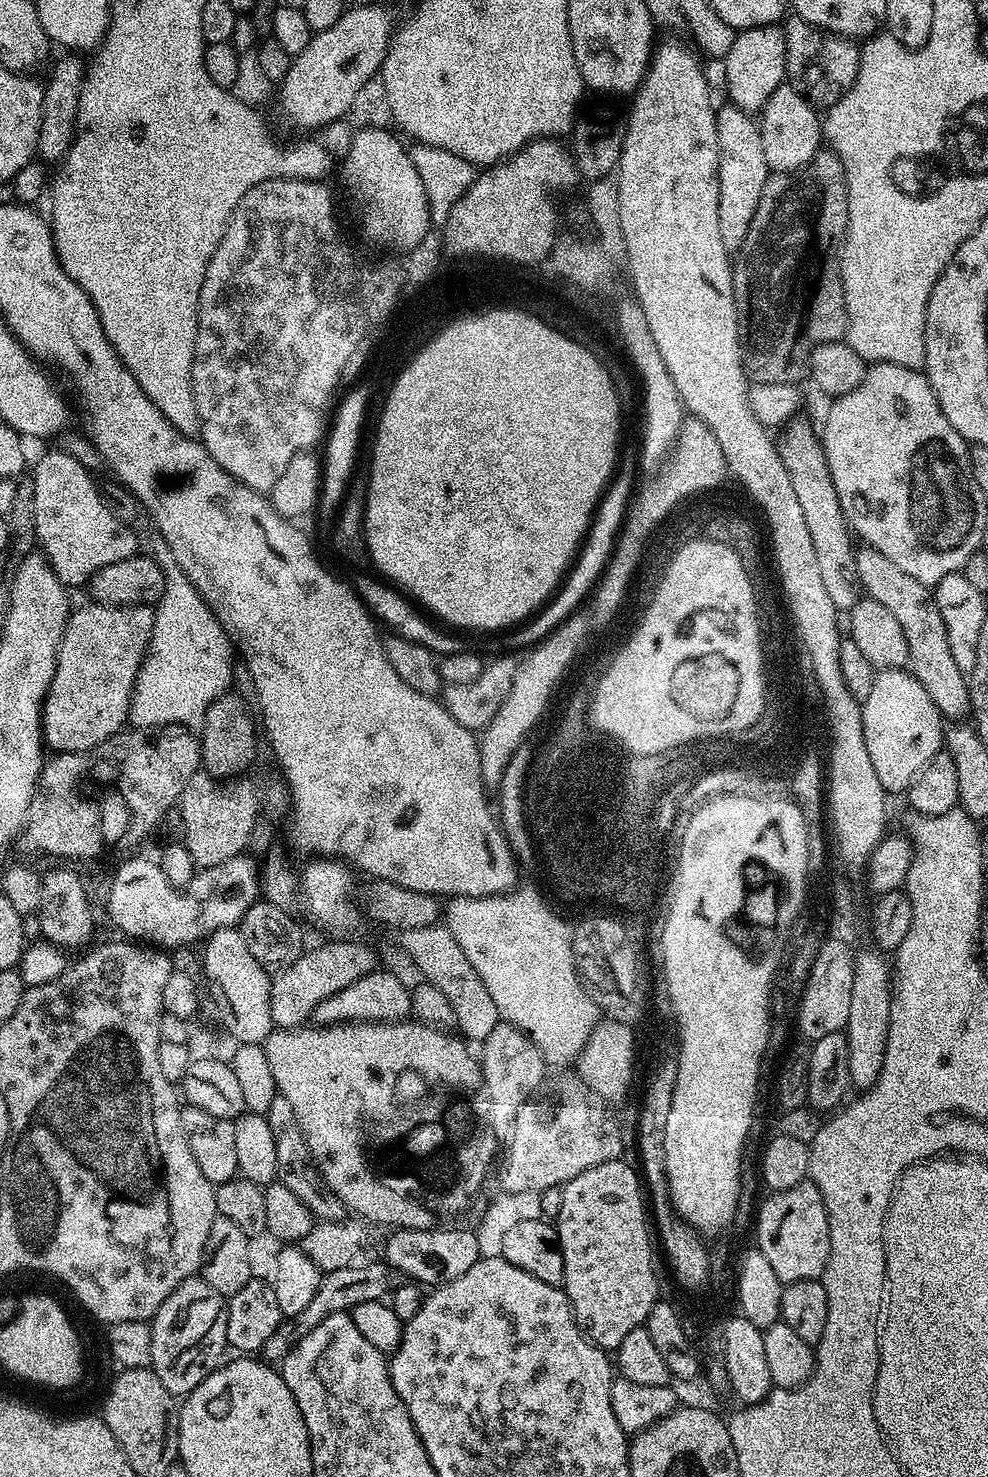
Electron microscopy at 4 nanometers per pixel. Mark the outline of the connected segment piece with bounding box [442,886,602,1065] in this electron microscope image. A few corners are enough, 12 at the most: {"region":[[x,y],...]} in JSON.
{"region":[[534,889],[453,896],[442,920],[549,1065],[602,1016],[573,925]]}

